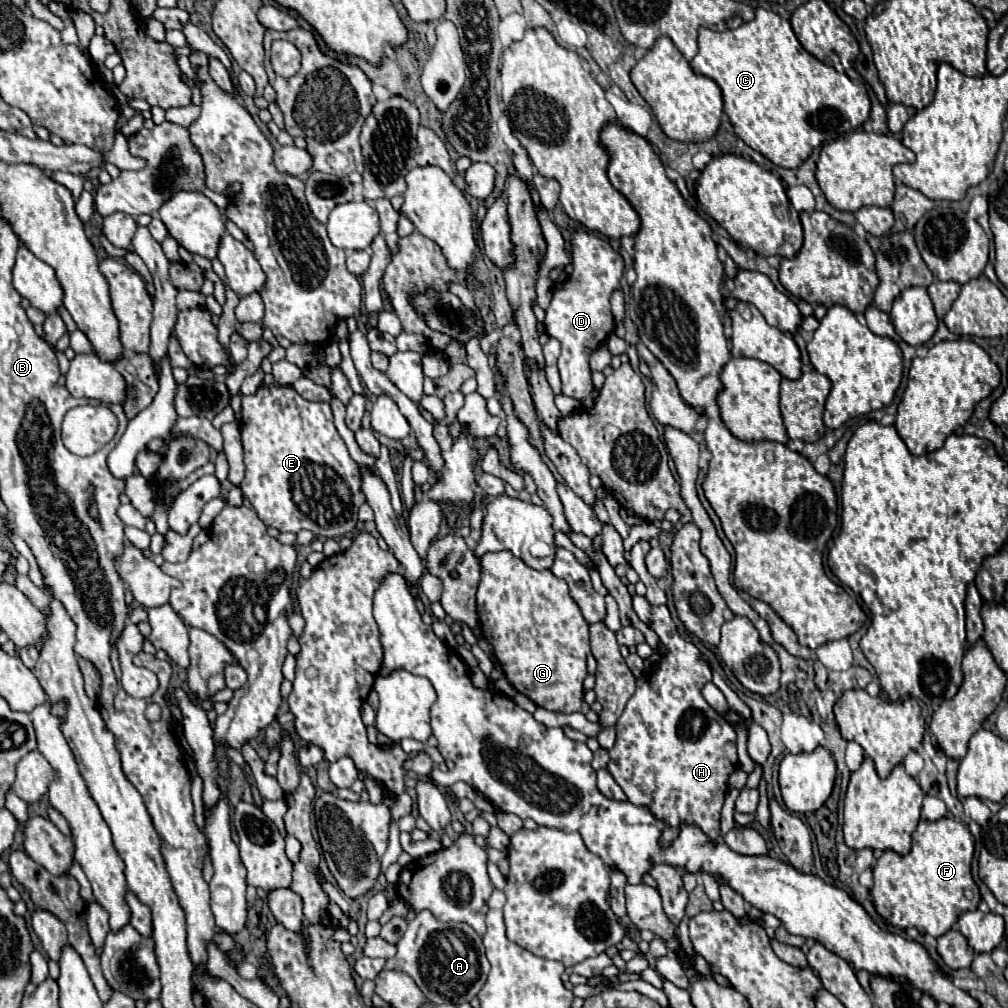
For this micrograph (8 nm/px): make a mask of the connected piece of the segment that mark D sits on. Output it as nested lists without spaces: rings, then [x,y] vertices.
[[[579,231],[571,237],[573,243],[573,273],[565,281],[563,289],[555,289],[551,305],[545,317],[545,331],[549,337],[561,341],[561,355],[557,361],[563,395],[585,399],[593,391],[589,355],[605,343],[609,333],[615,329],[615,319],[611,315],[609,297],[619,287],[623,277],[623,257],[603,239],[593,233]]]

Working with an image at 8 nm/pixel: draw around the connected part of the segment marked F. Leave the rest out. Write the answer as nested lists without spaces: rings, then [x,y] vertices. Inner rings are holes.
[[[943,817],[939,821],[921,821],[913,833],[913,847],[907,855],[885,851],[875,867],[875,885],[871,889],[877,915],[891,927],[915,927],[919,933],[941,937],[965,911],[975,911],[981,895],[971,877],[973,837],[961,821]]]

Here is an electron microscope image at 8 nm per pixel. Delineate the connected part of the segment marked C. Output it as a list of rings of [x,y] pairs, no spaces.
[[[757,9],[755,19],[737,31],[719,33],[701,27],[699,53],[691,69],[721,87],[725,113],[735,133],[751,149],[785,169],[799,167],[811,149],[859,129],[869,119],[871,101],[865,85],[849,81],[807,53],[789,21],[767,9]]]

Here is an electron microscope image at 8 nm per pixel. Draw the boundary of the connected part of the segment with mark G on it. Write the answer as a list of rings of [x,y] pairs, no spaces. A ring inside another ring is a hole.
[[[511,551],[483,555],[483,573],[477,589],[477,611],[483,637],[491,643],[493,655],[501,663],[509,683],[535,701],[535,705],[557,713],[587,713],[589,705],[583,699],[583,679],[587,677],[585,657],[589,653],[589,623],[569,595],[567,583],[555,577],[549,569],[537,571],[527,567]]]

